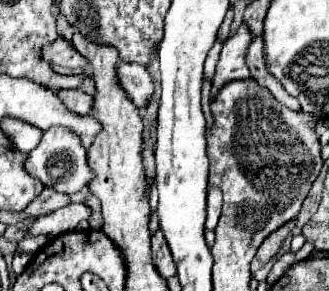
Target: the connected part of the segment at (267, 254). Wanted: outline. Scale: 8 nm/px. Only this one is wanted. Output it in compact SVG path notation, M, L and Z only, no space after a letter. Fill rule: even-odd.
M295 220L287 222L285 226L281 226L281 230L275 230L273 234L269 234L269 238L265 238L265 242L259 246L253 262L251 262L251 272L257 272L263 264L267 264L269 260L273 260L273 256L277 254L279 246L283 244L283 240L287 238L287 234L295 228Z

